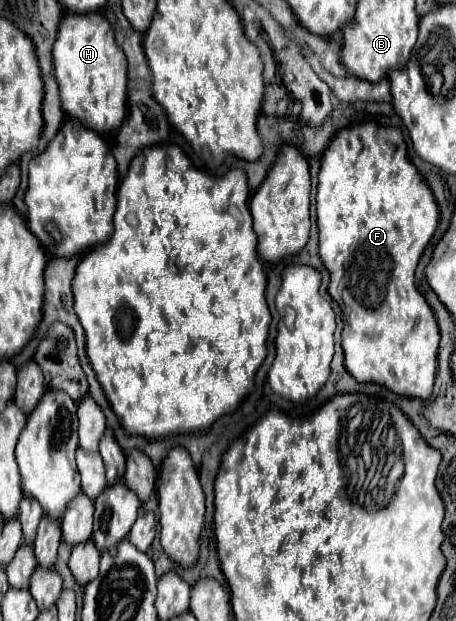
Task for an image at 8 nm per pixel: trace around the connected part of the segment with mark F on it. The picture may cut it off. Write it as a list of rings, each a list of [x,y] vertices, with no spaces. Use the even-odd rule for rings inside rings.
[[[349,126],[335,134],[321,158],[317,188],[319,256],[331,274],[329,294],[343,308],[345,366],[357,382],[377,382],[399,396],[429,398],[437,374],[439,328],[415,286],[417,262],[439,224],[439,206],[419,170],[407,158],[399,128]]]

